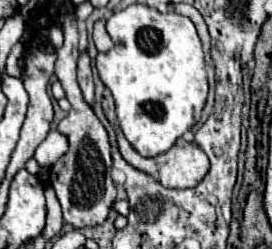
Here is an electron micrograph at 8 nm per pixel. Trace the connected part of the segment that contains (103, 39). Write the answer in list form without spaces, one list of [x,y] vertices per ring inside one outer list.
[[[96,21],[96,23],[94,23],[92,39],[94,39],[94,45],[96,45],[98,51],[108,51],[108,49],[114,47],[114,43],[112,43],[106,27],[104,27],[104,21]]]

